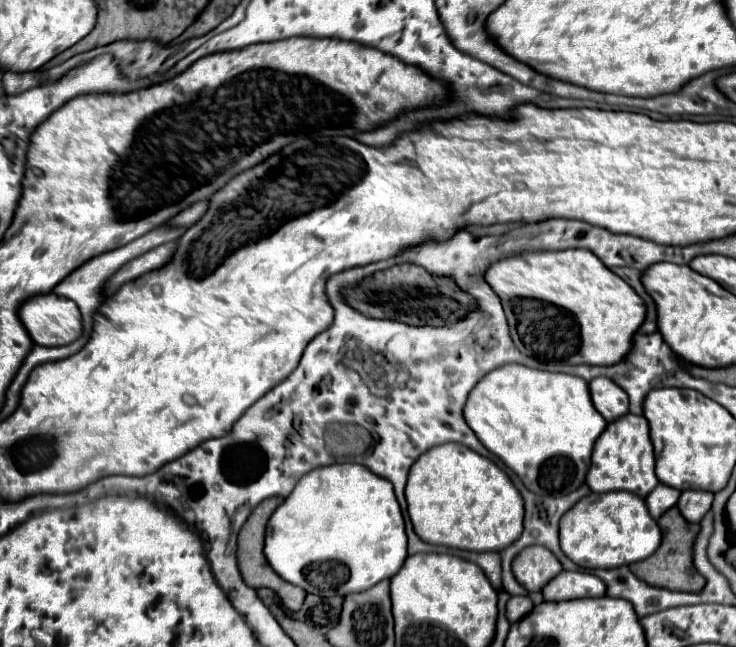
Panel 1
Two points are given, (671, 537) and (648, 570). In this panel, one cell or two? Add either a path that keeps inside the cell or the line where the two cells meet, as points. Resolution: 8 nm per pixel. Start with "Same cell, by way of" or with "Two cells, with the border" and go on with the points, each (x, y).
Same cell, by way of (663, 554)

